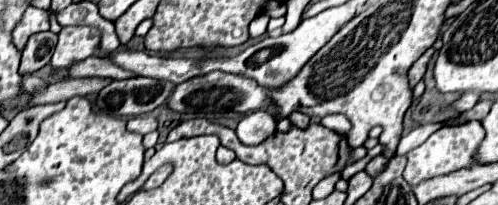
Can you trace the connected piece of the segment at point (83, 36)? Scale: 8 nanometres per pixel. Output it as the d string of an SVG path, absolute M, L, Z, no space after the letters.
M62 26L56 52L52 56L52 70L64 70L76 60L84 60L94 54L100 44L100 32L88 26Z

